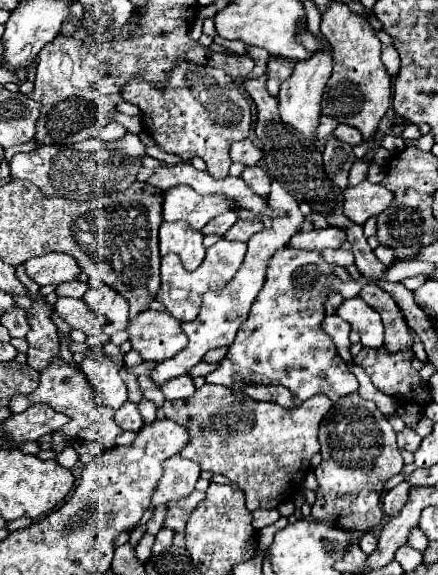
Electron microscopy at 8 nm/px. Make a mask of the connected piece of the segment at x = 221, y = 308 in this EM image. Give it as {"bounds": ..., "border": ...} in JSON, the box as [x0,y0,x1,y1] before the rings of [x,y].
{"bounds":[151,181,305,385],"border":[[[273,181],[271,183],[271,193],[269,193],[269,207],[271,209],[279,209],[285,213],[285,217],[277,217],[273,219],[273,227],[271,229],[263,229],[261,233],[253,235],[249,241],[247,241],[247,255],[237,271],[237,275],[233,275],[233,279],[227,283],[225,289],[221,291],[207,291],[203,295],[203,305],[201,305],[201,311],[197,315],[197,319],[189,321],[189,323],[183,323],[181,329],[185,331],[189,343],[183,351],[179,351],[173,359],[167,359],[165,363],[157,363],[155,369],[151,371],[151,379],[155,381],[155,385],[161,385],[163,381],[167,379],[173,379],[177,375],[185,375],[189,373],[189,369],[193,365],[197,365],[203,355],[209,351],[209,349],[217,349],[217,347],[229,347],[241,327],[241,323],[247,319],[249,315],[249,309],[257,297],[257,293],[261,291],[263,283],[265,283],[265,271],[267,271],[267,261],[271,259],[271,255],[285,247],[289,243],[289,239],[299,233],[299,227],[301,223],[305,221],[303,213],[299,211],[299,203],[285,191],[279,181]]]}

